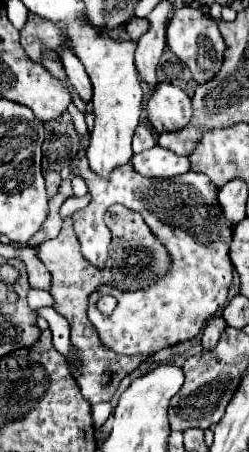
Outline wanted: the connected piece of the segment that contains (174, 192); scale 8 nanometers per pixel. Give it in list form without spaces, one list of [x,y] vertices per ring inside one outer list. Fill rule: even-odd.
[[[89,138],[81,140],[79,158],[71,162],[71,172],[85,180],[93,196],[87,208],[73,214],[75,232],[85,260],[93,266],[105,264],[111,240],[89,240],[89,224],[101,224],[105,210],[113,204],[123,204],[129,210],[139,212],[171,254],[169,274],[155,286],[137,292],[119,292],[113,286],[101,286],[101,290],[89,296],[89,320],[97,328],[101,344],[115,354],[133,356],[159,352],[161,348],[195,338],[203,330],[203,324],[225,306],[233,280],[233,266],[229,262],[233,226],[229,226],[227,218],[221,214],[221,206],[217,206],[217,186],[213,186],[205,174],[197,172],[187,172],[175,178],[145,178],[133,170],[131,162],[117,166],[109,178],[97,178],[97,174],[89,170],[85,158],[87,146]],[[105,294],[117,298],[117,306],[109,316],[101,314],[97,308],[97,300]]]

